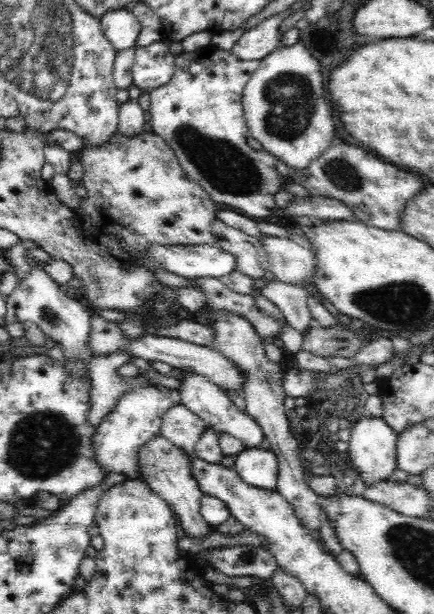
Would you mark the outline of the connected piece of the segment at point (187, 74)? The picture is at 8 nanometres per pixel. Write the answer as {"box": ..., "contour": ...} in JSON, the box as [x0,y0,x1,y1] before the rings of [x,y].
{"box":[150,45,282,220],"contour":[[[210,45],[192,52],[175,55],[174,74],[170,82],[150,91],[151,130],[161,137],[176,153],[183,171],[190,180],[202,187],[214,202],[227,204],[242,216],[255,220],[268,218],[275,207],[274,196],[282,187],[276,166],[276,157],[270,153],[253,150],[248,146],[248,127],[244,122],[243,88],[260,66],[261,60],[242,61],[232,51]]]}

